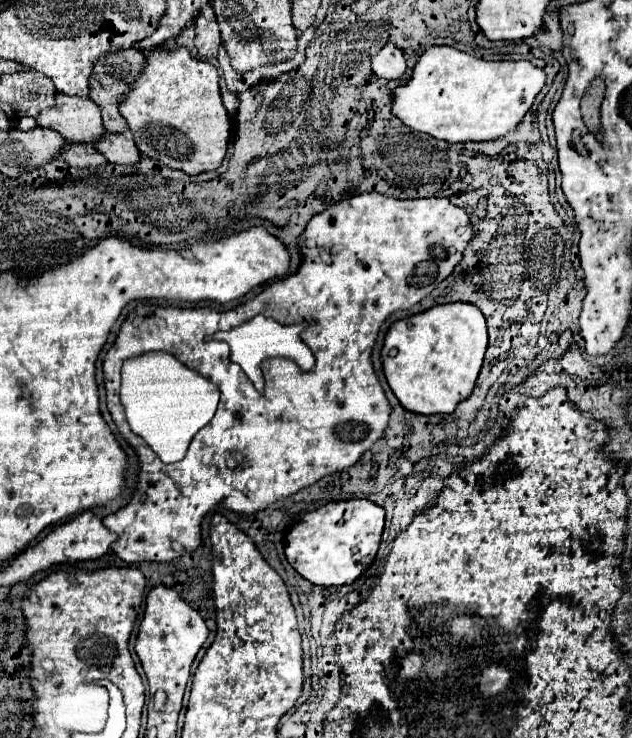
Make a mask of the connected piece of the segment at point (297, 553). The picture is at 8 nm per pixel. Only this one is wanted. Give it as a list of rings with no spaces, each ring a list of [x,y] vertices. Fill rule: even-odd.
[[[367,499],[333,501],[309,511],[295,523],[285,537],[289,565],[313,585],[351,585],[373,563],[385,523],[383,507]]]

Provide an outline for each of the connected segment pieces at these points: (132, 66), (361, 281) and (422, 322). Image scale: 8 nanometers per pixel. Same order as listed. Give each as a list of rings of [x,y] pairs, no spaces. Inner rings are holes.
[[[139,49],[107,51],[95,61],[93,73],[91,73],[91,79],[89,79],[89,97],[101,109],[101,117],[103,117],[103,125],[105,125],[107,133],[129,133],[129,127],[127,127],[127,123],[123,121],[123,117],[119,115],[119,109],[117,109],[119,107],[119,95],[125,95],[127,89],[133,87],[133,81],[141,73],[143,65],[145,65],[145,57]]]
[[[359,193],[359,195],[353,195],[353,197],[349,197],[349,199],[343,199],[343,201],[339,201],[339,203],[335,203],[335,205],[329,205],[329,207],[327,207],[327,209],[323,209],[323,211],[321,211],[321,213],[317,213],[317,215],[315,215],[315,217],[313,217],[313,219],[311,219],[311,221],[309,221],[309,223],[307,223],[307,227],[305,227],[305,231],[303,231],[303,233],[301,233],[301,237],[299,237],[299,243],[301,243],[301,253],[303,253],[303,263],[301,263],[301,267],[299,267],[299,269],[297,269],[297,273],[295,273],[295,275],[291,275],[291,277],[285,277],[285,279],[281,279],[281,281],[275,281],[275,283],[271,283],[271,285],[267,285],[267,287],[265,287],[265,289],[263,289],[263,291],[261,291],[261,293],[259,293],[259,295],[257,295],[257,297],[253,297],[253,299],[249,299],[249,301],[245,301],[245,303],[241,303],[241,305],[237,305],[237,307],[235,307],[235,309],[229,309],[229,311],[217,311],[217,309],[209,309],[209,307],[177,307],[177,305],[171,305],[171,307],[161,307],[161,305],[157,305],[157,306],[156,306],[156,305],[153,305],[153,304],[150,304],[150,303],[148,303],[148,302],[147,302],[147,303],[139,303],[139,305],[138,305],[138,307],[137,307],[137,308],[136,308],[136,310],[134,310],[134,312],[132,312],[132,313],[130,313],[130,314],[129,314],[129,315],[128,315],[128,317],[127,317],[127,319],[125,319],[125,321],[123,321],[123,325],[121,325],[121,331],[119,331],[119,335],[117,335],[117,339],[115,339],[115,343],[113,343],[113,345],[111,345],[111,347],[109,347],[109,351],[107,351],[107,355],[105,355],[105,359],[103,359],[103,373],[105,373],[105,389],[107,389],[107,409],[109,409],[109,413],[111,413],[111,417],[113,417],[113,421],[115,421],[115,425],[117,425],[117,429],[119,429],[119,433],[121,433],[121,437],[123,437],[123,439],[125,439],[125,441],[127,441],[127,443],[129,443],[129,445],[131,445],[131,447],[133,447],[133,449],[135,449],[135,453],[137,453],[137,459],[139,459],[139,479],[137,479],[137,486],[136,486],[136,492],[135,492],[135,494],[134,494],[134,496],[132,496],[132,498],[131,498],[131,499],[130,499],[130,500],[129,500],[129,503],[127,503],[127,505],[125,505],[125,507],[121,507],[121,509],[119,509],[119,511],[117,511],[117,513],[111,513],[111,515],[107,515],[107,517],[105,517],[105,519],[103,519],[103,525],[105,525],[105,527],[107,527],[107,529],[111,529],[111,531],[113,531],[113,533],[117,533],[117,535],[119,535],[119,539],[117,539],[117,541],[113,541],[113,543],[111,543],[111,549],[113,549],[113,551],[115,551],[115,553],[117,553],[117,555],[119,555],[119,557],[121,557],[121,559],[123,559],[123,561],[127,561],[127,563],[139,563],[139,561],[171,561],[171,559],[175,559],[175,557],[179,557],[179,555],[183,555],[183,553],[189,553],[189,551],[195,551],[195,549],[197,549],[197,547],[199,547],[199,545],[201,545],[201,527],[199,527],[199,525],[201,525],[201,519],[203,519],[203,517],[205,517],[205,515],[207,515],[207,513],[209,513],[209,511],[211,511],[211,509],[215,509],[215,507],[219,507],[219,505],[225,505],[225,509],[231,509],[231,511],[235,511],[235,513],[241,513],[241,515],[251,515],[251,513],[257,513],[257,511],[261,511],[261,509],[265,509],[265,507],[267,507],[267,505],[269,505],[269,503],[273,503],[273,501],[275,501],[275,499],[283,499],[283,497],[289,497],[289,495],[293,495],[293,493],[297,493],[297,491],[299,491],[299,489],[303,489],[303,487],[309,487],[309,485],[313,485],[313,483],[315,483],[315,481],[319,481],[319,479],[321,479],[321,477],[325,477],[325,475],[331,475],[331,473],[335,473],[335,471],[343,471],[343,469],[347,469],[347,467],[351,467],[351,465],[355,465],[355,463],[357,463],[357,459],[359,459],[359,457],[361,457],[361,455],[363,455],[363,453],[365,453],[365,451],[367,451],[367,449],[369,449],[369,447],[371,447],[371,445],[373,445],[373,443],[375,443],[375,441],[377,441],[377,439],[379,439],[379,437],[383,437],[383,433],[385,433],[385,429],[387,429],[387,421],[389,421],[389,413],[391,413],[391,407],[389,407],[389,401],[387,401],[387,397],[385,397],[385,393],[383,393],[383,389],[381,389],[381,385],[379,385],[379,379],[377,379],[377,375],[375,375],[375,371],[373,371],[373,365],[371,365],[371,349],[373,349],[373,345],[375,345],[375,339],[377,339],[377,333],[379,333],[379,327],[381,327],[381,323],[383,323],[383,321],[385,321],[385,319],[387,319],[387,317],[389,317],[389,315],[391,315],[391,313],[393,313],[393,311],[399,311],[399,309],[409,309],[409,307],[413,307],[413,305],[415,305],[415,303],[419,303],[419,301],[421,301],[421,299],[423,299],[423,297],[427,297],[427,295],[429,295],[429,293],[431,293],[431,291],[433,291],[433,289],[435,289],[435,287],[437,287],[437,285],[439,285],[439,283],[441,283],[441,281],[443,281],[443,279],[445,279],[445,277],[449,277],[449,275],[451,275],[451,271],[453,271],[453,269],[455,269],[455,265],[457,265],[457,263],[459,263],[459,261],[461,261],[461,255],[463,255],[463,251],[465,251],[465,247],[467,247],[467,243],[469,243],[469,239],[471,239],[471,235],[473,235],[473,229],[471,229],[471,221],[469,221],[469,215],[467,215],[467,213],[465,213],[465,211],[463,211],[463,209],[461,209],[461,207],[455,207],[455,205],[451,205],[451,203],[449,203],[449,199],[437,199],[437,197],[429,197],[429,199],[407,199],[407,201],[403,201],[403,199],[391,199],[391,197],[383,197],[383,195],[379,195],[379,193]],[[305,239],[313,239],[313,241],[315,241],[315,243],[317,243],[317,247],[315,247],[315,249],[307,249],[307,247],[305,247]],[[321,249],[329,249],[329,255],[331,255],[331,263],[329,263],[329,265],[327,265],[327,263],[323,263],[323,257],[321,257]],[[257,313],[261,313],[261,315],[265,315],[265,317],[271,317],[271,319],[275,319],[275,321],[277,321],[277,323],[297,323],[297,321],[307,321],[307,323],[309,323],[309,325],[308,325],[308,327],[307,327],[307,328],[306,328],[306,330],[305,330],[305,331],[303,331],[303,332],[302,332],[302,334],[301,334],[301,339],[302,339],[302,340],[303,340],[303,341],[304,341],[304,342],[305,342],[305,343],[306,343],[306,345],[307,345],[307,346],[308,346],[308,347],[309,347],[309,348],[310,348],[310,349],[311,349],[311,351],[312,351],[312,348],[314,348],[314,342],[313,342],[313,340],[319,340],[319,359],[315,359],[315,369],[313,369],[313,371],[307,371],[307,373],[303,373],[303,371],[301,371],[301,369],[295,369],[295,363],[293,363],[293,361],[287,361],[287,359],[271,359],[271,361],[263,361],[263,379],[265,379],[265,389],[263,389],[263,393],[255,393],[255,387],[253,387],[253,385],[251,385],[251,381],[247,381],[247,375],[245,375],[245,373],[243,373],[243,371],[241,371],[241,369],[239,369],[239,365],[235,365],[235,363],[233,363],[233,361],[231,361],[231,359],[229,359],[229,349],[227,349],[227,345],[223,345],[223,343],[221,343],[221,341],[211,341],[211,339],[209,339],[209,341],[205,341],[205,339],[207,339],[207,337],[211,337],[211,335],[213,335],[213,333],[215,333],[215,331],[217,331],[217,329],[221,329],[221,323],[231,323],[231,325],[235,325],[235,323],[245,323],[245,321],[249,321],[249,319],[251,319],[251,317],[255,317],[255,315],[257,315]],[[203,323],[213,323],[213,329],[211,329],[211,327],[207,327],[207,329],[201,329],[201,327],[203,327]],[[147,351],[167,351],[167,353],[171,353],[171,355],[173,355],[173,357],[177,357],[177,359],[179,359],[179,361],[181,361],[181,363],[183,363],[183,365],[187,365],[187,367],[189,367],[189,361],[191,361],[191,367],[193,367],[193,369],[195,369],[195,371],[197,371],[197,373],[201,373],[201,375],[203,375],[203,377],[207,377],[207,379],[211,379],[211,381],[213,381],[213,383],[217,383],[217,385],[219,385],[219,391],[221,391],[221,401],[219,401],[219,407],[217,407],[217,413],[215,413],[215,417],[213,417],[213,419],[211,419],[211,421],[209,421],[209,423],[207,423],[207,425],[205,425],[205,427],[203,427],[203,429],[201,429],[201,431],[199,431],[199,433],[197,433],[197,435],[195,435],[195,437],[193,437],[193,441],[191,441],[191,445],[189,445],[189,451],[187,451],[187,453],[185,453],[185,457],[183,457],[183,459],[181,459],[181,461],[177,461],[177,463],[171,463],[171,465],[165,465],[165,463],[161,463],[161,461],[159,461],[159,457],[157,457],[157,455],[155,455],[155,453],[153,453],[153,451],[151,451],[151,449],[149,449],[149,445],[145,445],[145,443],[143,443],[143,439],[141,439],[141,437],[137,437],[137,435],[135,435],[135,433],[133,433],[133,431],[131,431],[131,429],[129,429],[129,425],[127,425],[127,421],[125,421],[125,411],[123,411],[123,407],[121,407],[121,403],[119,403],[119,379],[121,379],[121,377],[119,377],[119,371],[121,371],[121,365],[123,365],[123,361],[125,361],[125,359],[129,359],[129,357],[131,357],[131,355],[139,355],[139,353],[147,353]]]
[[[471,303],[435,305],[419,315],[395,321],[381,349],[385,379],[399,403],[417,415],[453,413],[465,401],[479,375],[487,347],[487,325]]]

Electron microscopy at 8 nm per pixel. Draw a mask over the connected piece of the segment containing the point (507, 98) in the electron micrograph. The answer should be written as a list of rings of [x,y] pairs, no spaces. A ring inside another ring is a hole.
[[[429,47],[407,83],[393,89],[391,111],[403,125],[449,143],[499,139],[529,111],[545,85],[543,69],[529,61],[485,61],[455,47]]]

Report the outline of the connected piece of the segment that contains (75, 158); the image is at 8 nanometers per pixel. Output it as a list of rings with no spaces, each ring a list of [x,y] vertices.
[[[71,145],[61,153],[61,159],[71,167],[97,167],[105,165],[105,157],[93,145]]]

